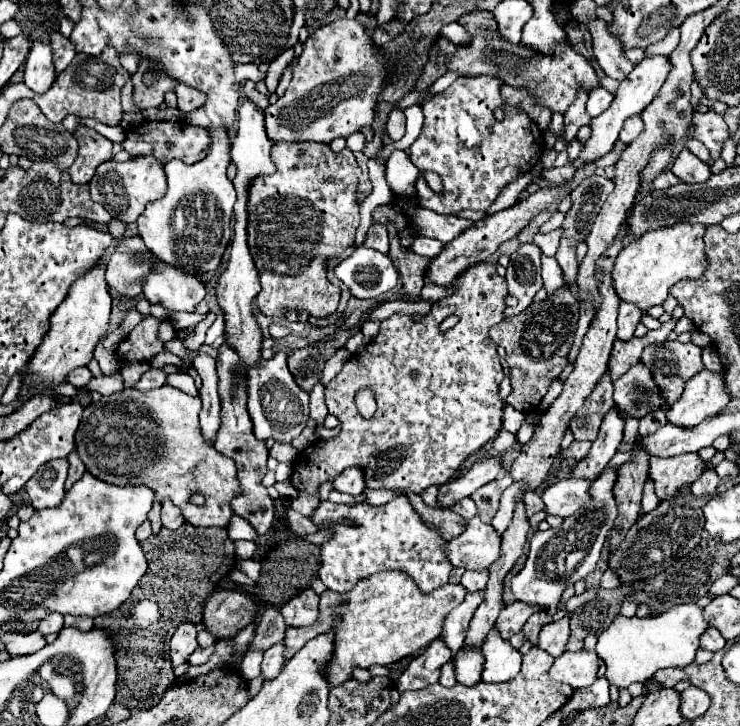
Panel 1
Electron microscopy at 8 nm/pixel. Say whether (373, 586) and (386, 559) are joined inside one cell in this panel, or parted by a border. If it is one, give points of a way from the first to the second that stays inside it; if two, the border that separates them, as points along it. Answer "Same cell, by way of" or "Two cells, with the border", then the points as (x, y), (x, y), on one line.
Two cells, with the border (334, 591), (336, 593), (346, 593), (346, 591), (351, 591), (362, 579), (367, 579), (376, 573), (391, 570), (407, 573), (418, 586)

